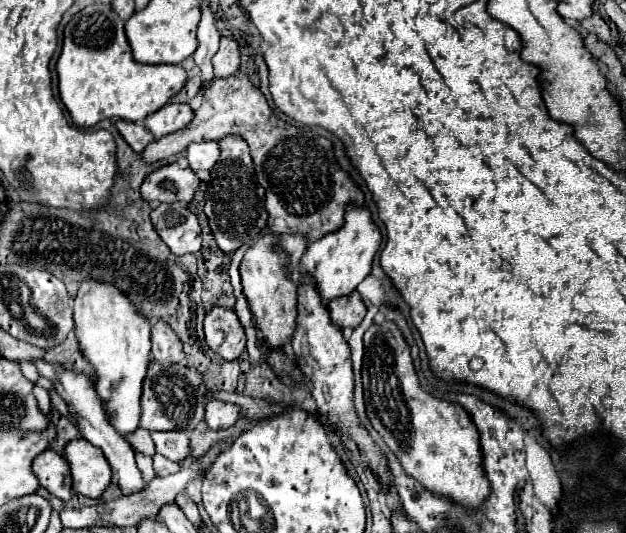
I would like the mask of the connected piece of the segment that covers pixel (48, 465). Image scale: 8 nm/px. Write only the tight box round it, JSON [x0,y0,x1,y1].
[33,450,71,502]

